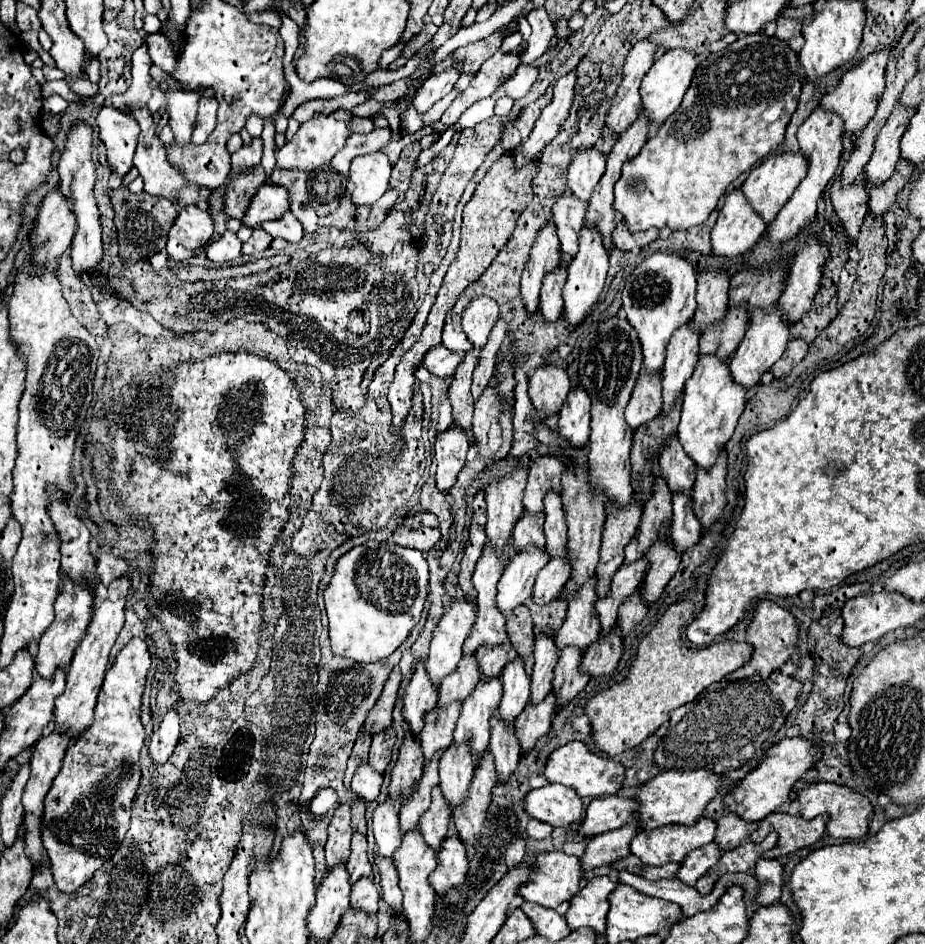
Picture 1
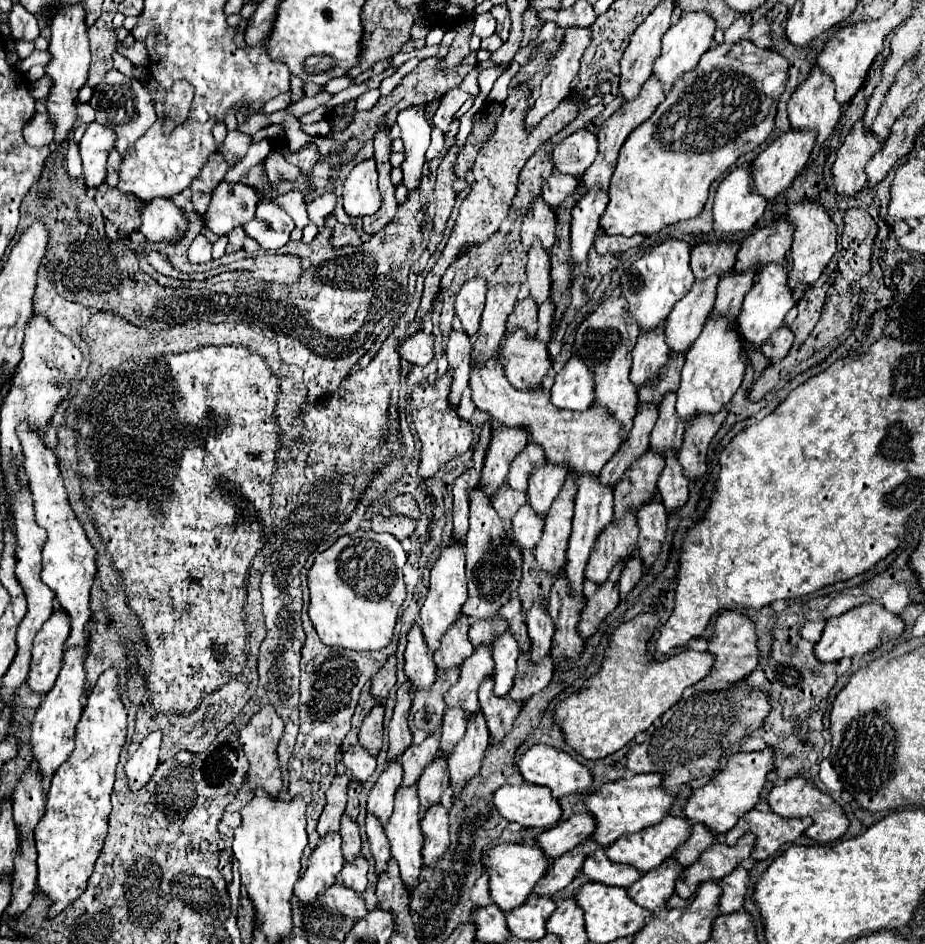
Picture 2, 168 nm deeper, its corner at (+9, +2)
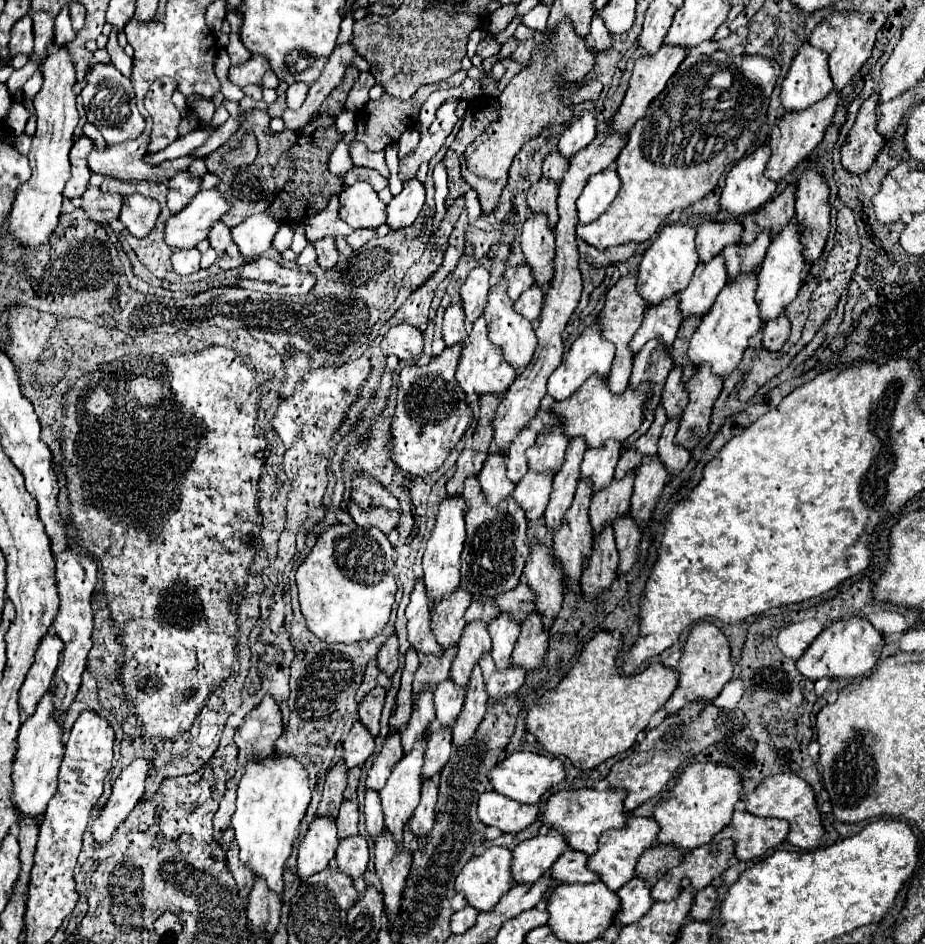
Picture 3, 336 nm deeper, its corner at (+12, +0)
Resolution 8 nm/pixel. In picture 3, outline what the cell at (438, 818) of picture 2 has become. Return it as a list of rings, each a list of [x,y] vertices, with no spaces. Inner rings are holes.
[[[434,781],[422,783],[422,799],[418,809],[414,811],[414,817],[410,819],[410,829],[416,837],[426,837],[434,829],[434,813],[436,813],[436,797],[438,787]]]

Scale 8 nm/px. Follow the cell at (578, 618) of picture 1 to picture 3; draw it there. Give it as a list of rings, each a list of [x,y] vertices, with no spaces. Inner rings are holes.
[[[610,441],[606,449],[588,449],[582,461],[580,479],[590,483],[592,493],[604,491],[614,479],[614,467],[620,459],[620,443]]]

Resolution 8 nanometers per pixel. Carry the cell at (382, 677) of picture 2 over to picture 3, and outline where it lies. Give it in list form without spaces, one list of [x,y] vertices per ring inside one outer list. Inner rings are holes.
[[[396,637],[386,641],[386,645],[382,645],[376,661],[378,661],[378,669],[382,673],[386,673],[388,677],[392,677],[396,673],[396,669],[398,669],[398,639]]]

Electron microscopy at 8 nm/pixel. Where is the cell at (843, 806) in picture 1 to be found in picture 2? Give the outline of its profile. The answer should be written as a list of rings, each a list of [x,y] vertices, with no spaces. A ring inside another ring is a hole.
[[[793,777],[781,785],[775,785],[767,795],[767,805],[773,813],[781,817],[811,817],[813,825],[805,831],[805,835],[819,843],[833,843],[849,827],[849,819],[843,815],[843,809],[827,793],[819,791],[811,781],[803,777]]]

